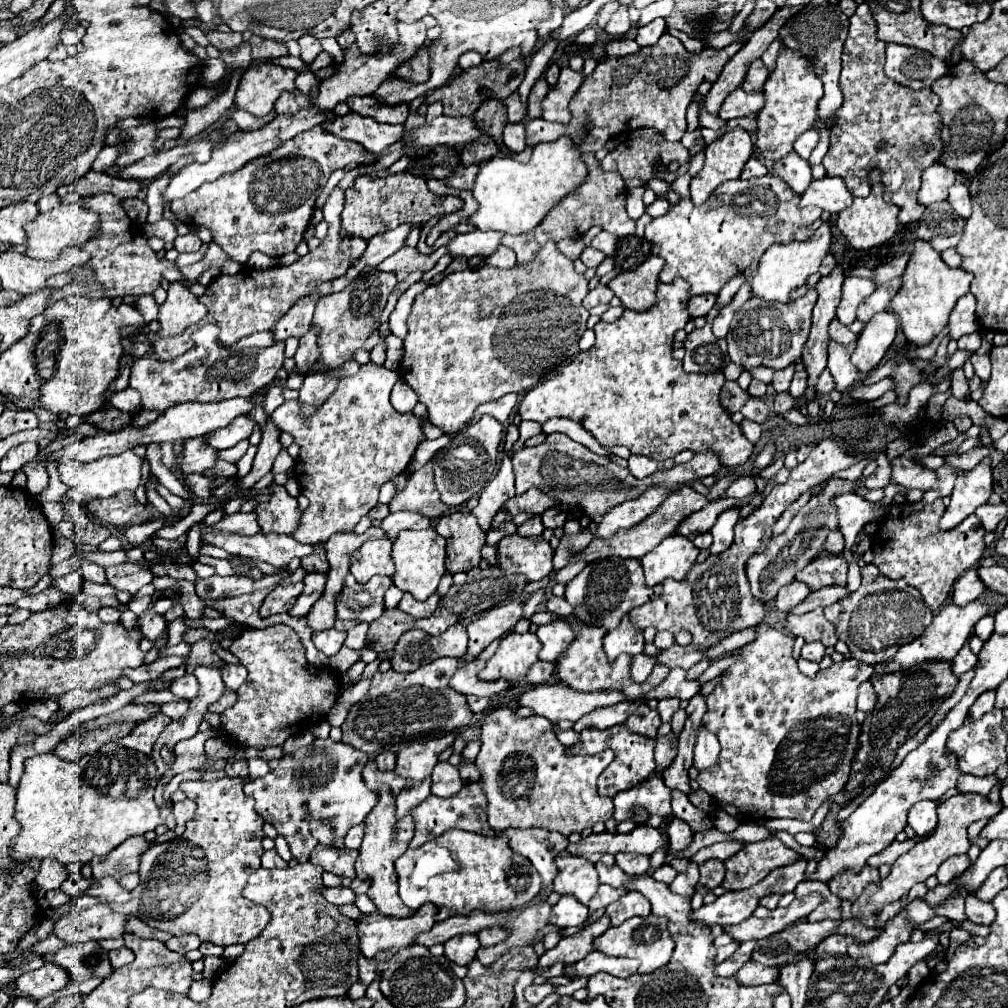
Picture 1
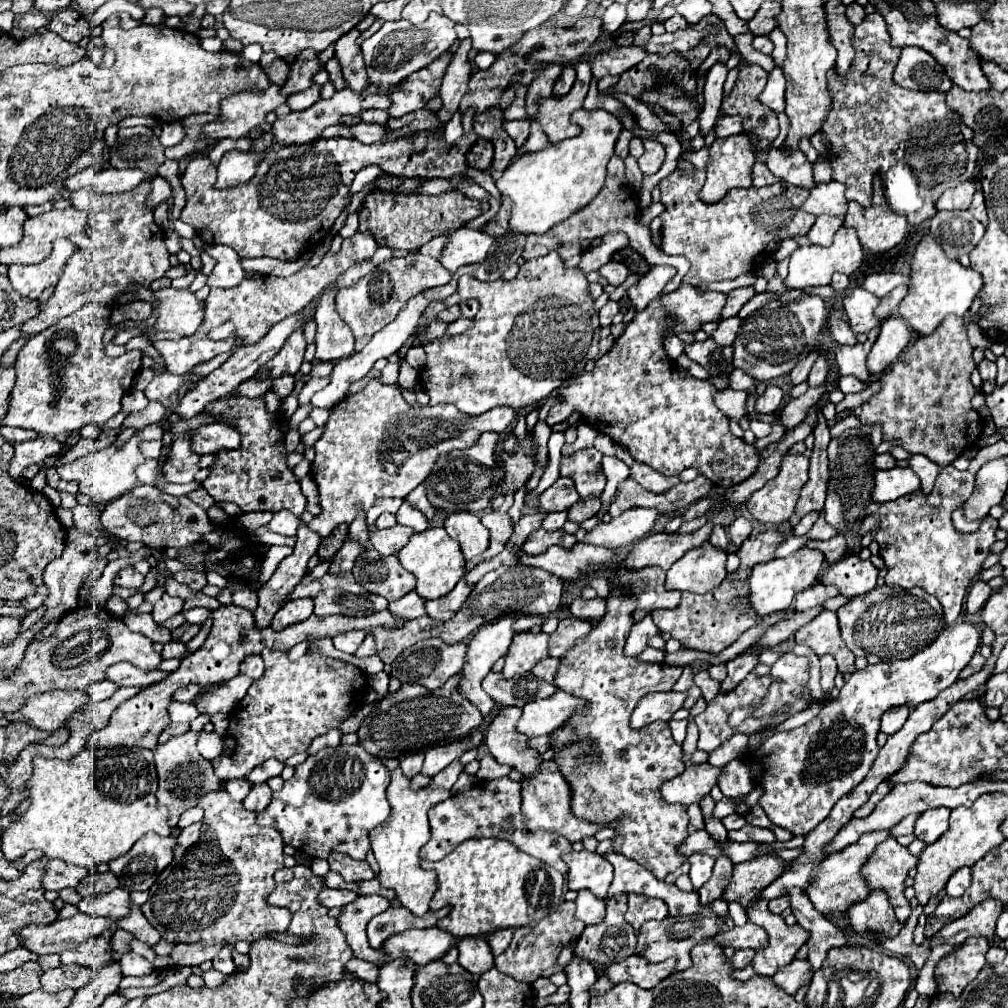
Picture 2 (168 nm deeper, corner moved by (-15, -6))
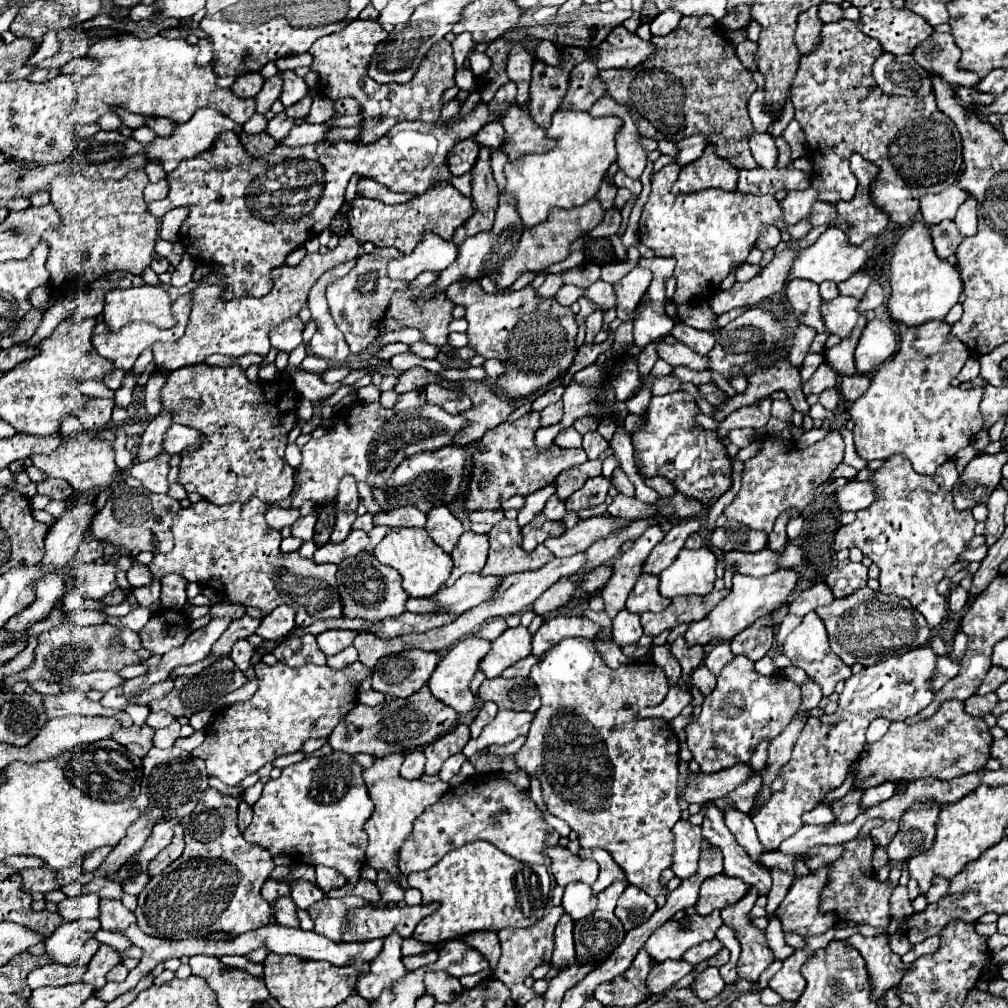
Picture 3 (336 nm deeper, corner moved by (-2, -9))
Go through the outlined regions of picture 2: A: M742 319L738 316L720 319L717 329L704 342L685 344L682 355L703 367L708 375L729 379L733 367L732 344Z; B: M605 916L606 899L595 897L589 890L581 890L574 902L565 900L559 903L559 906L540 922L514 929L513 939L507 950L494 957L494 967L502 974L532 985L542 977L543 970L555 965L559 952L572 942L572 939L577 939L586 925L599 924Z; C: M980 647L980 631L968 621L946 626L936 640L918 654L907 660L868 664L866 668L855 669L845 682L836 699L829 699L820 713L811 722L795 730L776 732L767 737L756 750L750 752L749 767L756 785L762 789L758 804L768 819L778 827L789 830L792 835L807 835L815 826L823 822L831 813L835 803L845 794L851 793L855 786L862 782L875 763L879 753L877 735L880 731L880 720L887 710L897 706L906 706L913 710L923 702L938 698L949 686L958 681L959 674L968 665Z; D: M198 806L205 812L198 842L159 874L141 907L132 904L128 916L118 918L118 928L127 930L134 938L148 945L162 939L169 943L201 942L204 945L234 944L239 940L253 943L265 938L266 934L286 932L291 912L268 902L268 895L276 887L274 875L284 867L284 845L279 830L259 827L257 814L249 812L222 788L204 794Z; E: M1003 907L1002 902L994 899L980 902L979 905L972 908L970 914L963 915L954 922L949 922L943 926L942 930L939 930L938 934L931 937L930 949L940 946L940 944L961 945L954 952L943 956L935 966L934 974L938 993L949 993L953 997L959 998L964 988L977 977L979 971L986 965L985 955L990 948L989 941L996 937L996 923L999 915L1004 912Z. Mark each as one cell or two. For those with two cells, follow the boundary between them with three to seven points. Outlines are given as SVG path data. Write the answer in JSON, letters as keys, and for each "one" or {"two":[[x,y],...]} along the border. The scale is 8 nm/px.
{"A":{"two":[[710,336],[720,345],[731,346]]},"B":{"two":[[575,901],[574,915],[586,924]]},"C":"one","D":{"two":[[141,907],[142,914],[160,933],[161,939]]},"E":{"two":[[989,940],[983,935],[973,935],[960,944]]}}

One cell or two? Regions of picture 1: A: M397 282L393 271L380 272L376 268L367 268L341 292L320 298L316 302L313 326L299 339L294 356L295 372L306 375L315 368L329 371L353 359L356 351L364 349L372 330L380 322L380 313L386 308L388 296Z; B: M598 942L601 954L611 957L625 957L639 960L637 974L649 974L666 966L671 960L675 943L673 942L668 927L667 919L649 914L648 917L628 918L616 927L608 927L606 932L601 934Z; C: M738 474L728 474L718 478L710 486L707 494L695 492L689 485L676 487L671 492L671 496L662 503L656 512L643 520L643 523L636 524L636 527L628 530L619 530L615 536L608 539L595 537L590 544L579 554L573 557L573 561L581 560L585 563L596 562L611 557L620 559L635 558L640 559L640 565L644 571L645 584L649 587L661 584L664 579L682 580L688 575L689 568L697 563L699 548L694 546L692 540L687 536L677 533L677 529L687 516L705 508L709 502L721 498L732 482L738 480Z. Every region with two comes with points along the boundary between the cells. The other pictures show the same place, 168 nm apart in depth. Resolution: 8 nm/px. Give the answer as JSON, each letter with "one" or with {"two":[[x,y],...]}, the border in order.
{"A":{"two":[[313,325],[318,329],[316,338],[318,367]]},"B":"one","C":{"two":[[677,533],[664,537],[638,558]]}}

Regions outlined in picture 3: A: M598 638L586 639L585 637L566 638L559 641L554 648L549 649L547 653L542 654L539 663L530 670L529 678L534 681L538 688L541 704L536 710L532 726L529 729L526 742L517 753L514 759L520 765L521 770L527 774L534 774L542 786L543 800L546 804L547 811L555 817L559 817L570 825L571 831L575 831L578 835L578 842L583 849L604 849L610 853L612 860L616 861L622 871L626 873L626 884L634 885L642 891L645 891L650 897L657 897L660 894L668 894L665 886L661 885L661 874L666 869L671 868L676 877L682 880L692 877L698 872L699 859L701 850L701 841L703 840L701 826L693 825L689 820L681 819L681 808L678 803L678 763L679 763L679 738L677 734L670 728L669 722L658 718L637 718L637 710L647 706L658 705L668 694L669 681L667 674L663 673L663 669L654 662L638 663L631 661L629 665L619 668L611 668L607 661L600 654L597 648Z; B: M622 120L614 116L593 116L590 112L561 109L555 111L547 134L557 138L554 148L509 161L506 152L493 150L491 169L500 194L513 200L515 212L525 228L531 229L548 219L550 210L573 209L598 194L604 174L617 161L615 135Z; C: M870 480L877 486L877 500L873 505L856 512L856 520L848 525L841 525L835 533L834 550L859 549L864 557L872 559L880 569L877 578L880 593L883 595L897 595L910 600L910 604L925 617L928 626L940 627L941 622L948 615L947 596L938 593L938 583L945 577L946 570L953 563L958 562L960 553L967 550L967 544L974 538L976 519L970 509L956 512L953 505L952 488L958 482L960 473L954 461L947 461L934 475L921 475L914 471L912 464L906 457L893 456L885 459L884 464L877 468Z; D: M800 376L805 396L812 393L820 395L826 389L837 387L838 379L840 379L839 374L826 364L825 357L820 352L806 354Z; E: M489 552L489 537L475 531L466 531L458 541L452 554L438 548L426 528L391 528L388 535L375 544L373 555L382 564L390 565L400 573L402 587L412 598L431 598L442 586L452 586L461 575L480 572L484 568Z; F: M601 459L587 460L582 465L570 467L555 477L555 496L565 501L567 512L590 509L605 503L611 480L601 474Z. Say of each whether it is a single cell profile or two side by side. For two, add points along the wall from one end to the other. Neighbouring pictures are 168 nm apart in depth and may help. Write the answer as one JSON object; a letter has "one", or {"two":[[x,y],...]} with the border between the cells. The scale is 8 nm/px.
{"A":{"two":[[680,818],[672,828],[674,845],[671,867]]},"B":{"two":[[508,160],[502,170],[504,177],[502,194]]},"C":"one","D":{"two":[[824,362],[814,372],[802,383]]},"E":{"two":[[451,554],[451,571],[444,583],[445,585]]},"F":{"two":[[600,474],[591,476],[580,488],[564,500]]}}

